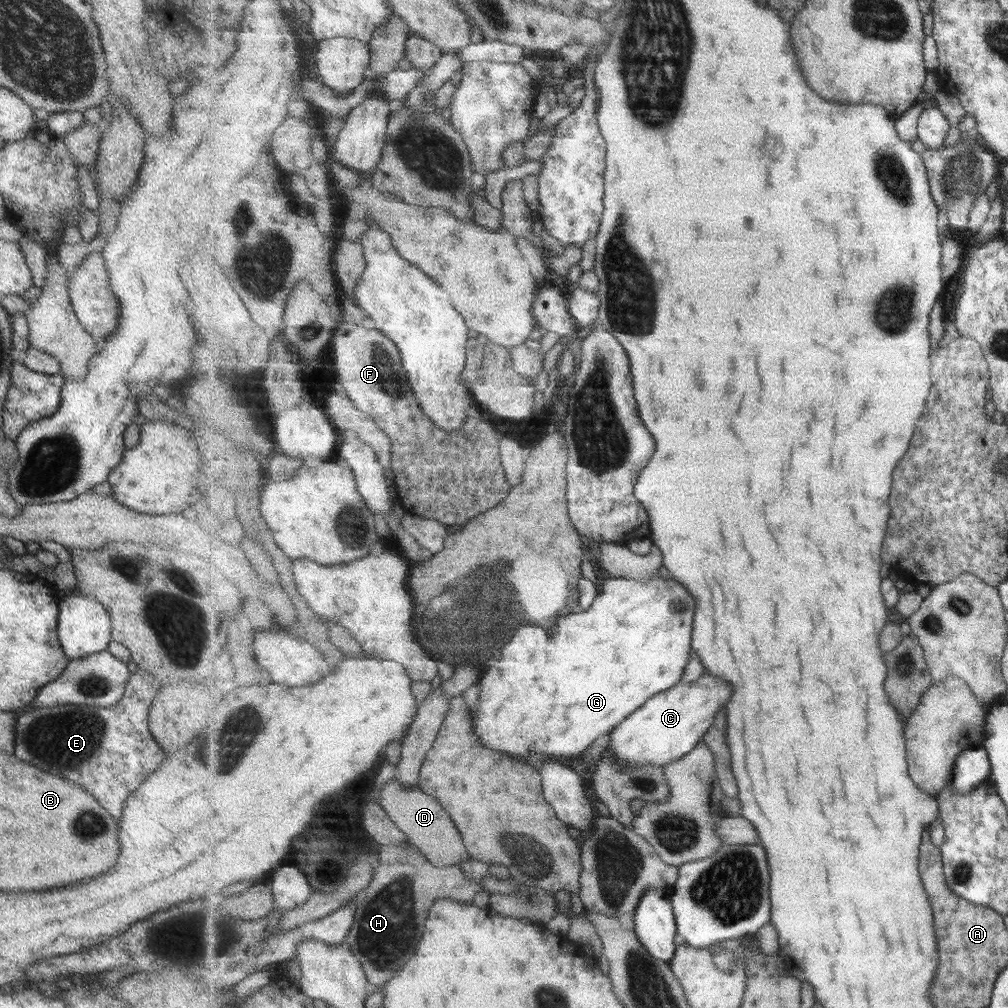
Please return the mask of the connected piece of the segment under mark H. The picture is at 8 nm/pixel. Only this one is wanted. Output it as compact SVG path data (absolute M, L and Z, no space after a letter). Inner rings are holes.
M375 844L378 862L369 888L358 900L356 921L345 942L364 966L365 976L373 990L382 990L415 954L424 936L426 918L440 897L471 902L475 894L485 890L481 883L466 877L461 865L435 866L415 845Z

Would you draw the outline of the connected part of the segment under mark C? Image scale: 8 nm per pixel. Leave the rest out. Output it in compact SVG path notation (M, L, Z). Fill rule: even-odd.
M704 672L695 682L679 682L673 689L655 695L653 699L646 701L641 709L633 712L619 726L609 734L609 751L615 753L620 764L630 764L630 766L645 766L646 764L668 765L681 757L691 753L703 741L705 734L714 725L716 715L727 708L727 704L733 696L733 684L717 679L711 673Z

